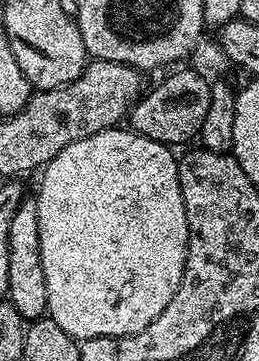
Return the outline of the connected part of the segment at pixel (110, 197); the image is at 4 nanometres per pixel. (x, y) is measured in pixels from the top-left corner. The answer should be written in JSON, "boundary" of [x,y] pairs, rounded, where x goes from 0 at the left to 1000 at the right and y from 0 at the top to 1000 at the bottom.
{"boundary":[[[440,352],[243,407],[243,418],[228,418],[212,440],[197,440],[166,463],[166,476],[154,482],[158,515],[143,524],[135,554],[151,584],[166,773],[181,773],[181,850],[189,853],[181,875],[212,895],[228,895],[228,906],[243,906],[243,917],[259,917],[259,928],[274,928],[305,950],[386,934],[486,934],[552,917],[622,870],[629,850],[660,839],[676,806],[691,806],[714,720],[730,704],[730,620],[707,562],[707,529],[691,507],[687,438],[676,424],[668,435],[668,424],[672,416],[656,404],[614,396],[598,385],[568,385],[552,371],[517,368],[494,352]]]}

